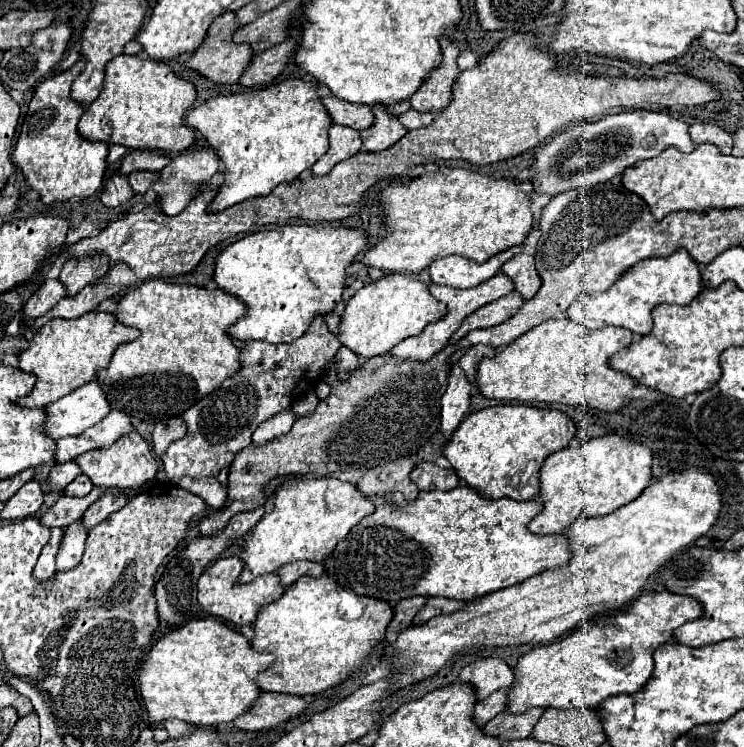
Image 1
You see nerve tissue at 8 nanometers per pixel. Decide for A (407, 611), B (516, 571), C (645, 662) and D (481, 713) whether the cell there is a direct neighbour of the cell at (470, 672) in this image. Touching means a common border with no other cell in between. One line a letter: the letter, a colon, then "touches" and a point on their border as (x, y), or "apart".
A: apart
B: apart
C: touches (514, 677)
D: touches (494, 692)

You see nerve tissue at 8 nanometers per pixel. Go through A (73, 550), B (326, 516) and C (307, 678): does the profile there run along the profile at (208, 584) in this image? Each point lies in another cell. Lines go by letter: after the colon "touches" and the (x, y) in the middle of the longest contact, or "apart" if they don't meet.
A: apart
B: touches (244, 571)
C: touches (265, 605)

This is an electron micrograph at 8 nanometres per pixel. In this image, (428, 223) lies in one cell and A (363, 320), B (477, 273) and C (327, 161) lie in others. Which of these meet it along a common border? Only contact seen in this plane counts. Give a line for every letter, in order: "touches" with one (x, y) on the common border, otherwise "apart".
A: touches (400, 272)
B: touches (471, 259)
C: apart

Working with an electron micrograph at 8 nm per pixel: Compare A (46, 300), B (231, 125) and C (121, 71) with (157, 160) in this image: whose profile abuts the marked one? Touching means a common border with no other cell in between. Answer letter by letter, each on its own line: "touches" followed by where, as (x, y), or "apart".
A: apart
B: apart
C: touches (144, 149)

